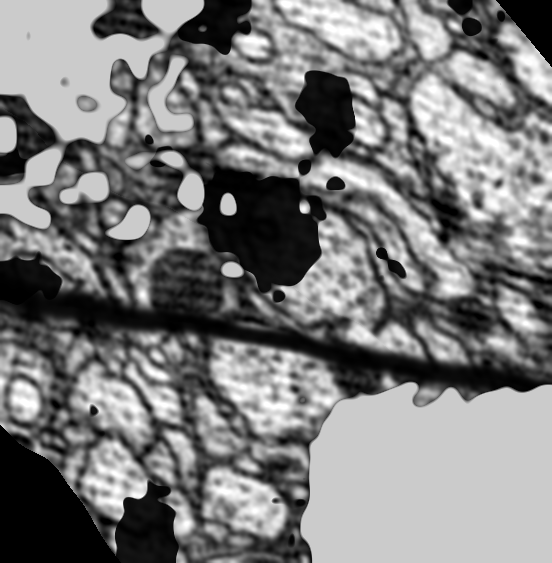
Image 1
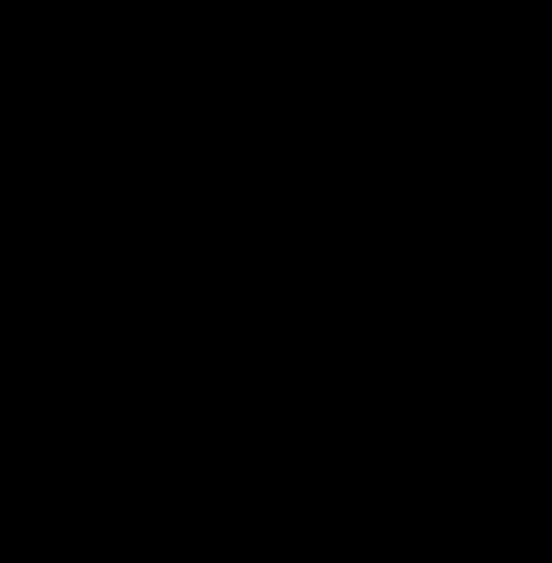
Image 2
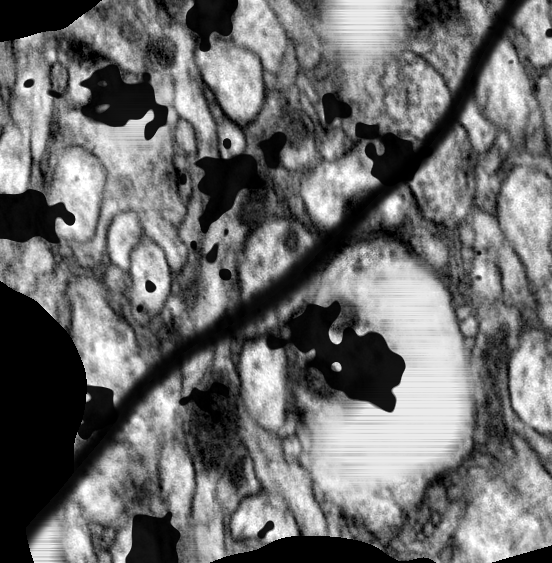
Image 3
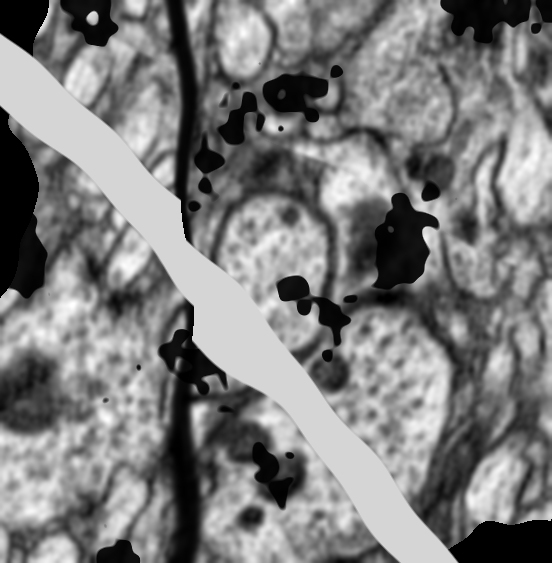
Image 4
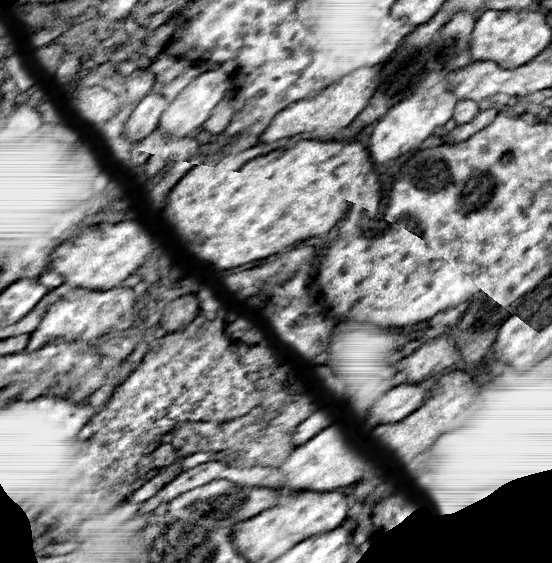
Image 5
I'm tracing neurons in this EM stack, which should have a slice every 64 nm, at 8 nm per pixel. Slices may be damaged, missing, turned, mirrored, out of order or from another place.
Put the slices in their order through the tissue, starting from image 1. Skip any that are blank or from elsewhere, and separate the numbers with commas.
1, 3, 4, 5

